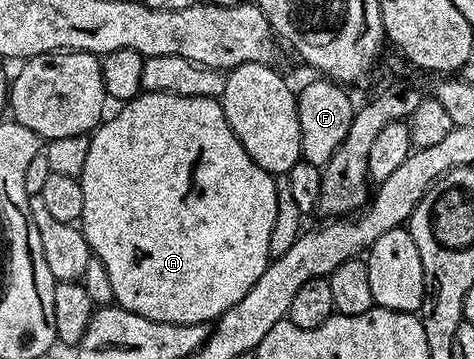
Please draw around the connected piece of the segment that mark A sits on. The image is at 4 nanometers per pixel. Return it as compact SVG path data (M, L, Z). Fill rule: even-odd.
M144 91L123 104L119 110L117 115L109 114L91 132L86 165L78 176L82 185L82 217L79 224L88 246L92 248L93 256L100 259L102 265L106 265L106 273L110 273L110 285L116 291L115 302L130 313L138 313L138 317L163 323L211 324L225 315L235 303L242 301L254 281L258 281L258 277L262 277L268 268L270 229L274 229L274 213L278 213L275 180L253 161L250 153L246 153L226 121L224 104L219 98L175 95L169 91Z

